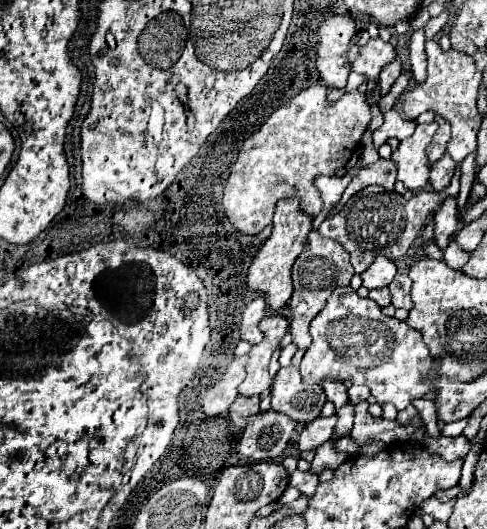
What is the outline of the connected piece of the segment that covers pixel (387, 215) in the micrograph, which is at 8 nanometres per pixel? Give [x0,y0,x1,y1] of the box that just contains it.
[320,165,461,274]

